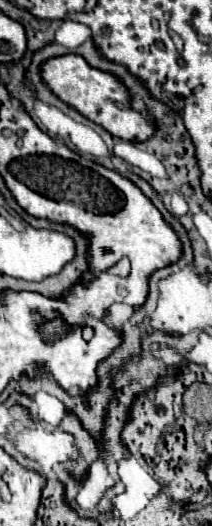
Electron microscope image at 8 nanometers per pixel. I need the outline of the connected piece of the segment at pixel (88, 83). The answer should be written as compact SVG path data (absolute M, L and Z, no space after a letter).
M63 54L45 60L39 66L41 78L47 84L47 88L65 104L81 112L91 122L103 126L107 132L121 140L147 140L153 134L153 124L139 112L135 112L129 104L129 94L125 86L111 76L109 72L101 72L93 66L89 66L79 54Z

